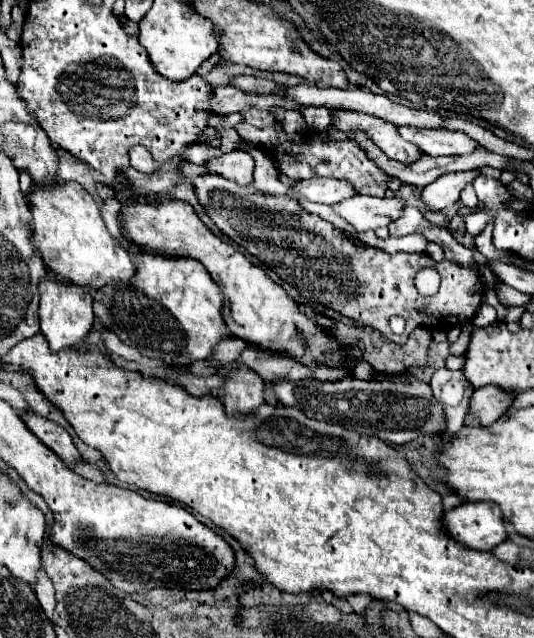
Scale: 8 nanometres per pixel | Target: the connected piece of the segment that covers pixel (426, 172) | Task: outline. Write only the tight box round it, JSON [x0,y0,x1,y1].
[320,127,508,187]

